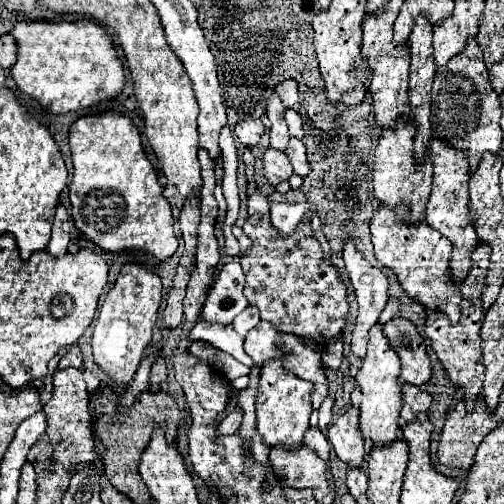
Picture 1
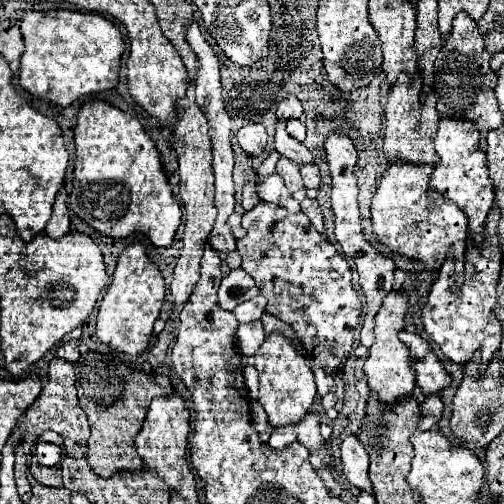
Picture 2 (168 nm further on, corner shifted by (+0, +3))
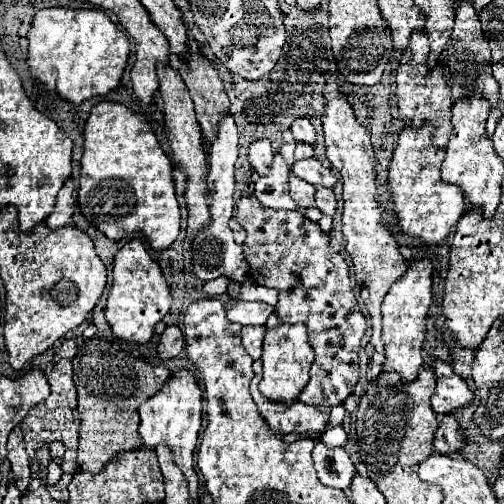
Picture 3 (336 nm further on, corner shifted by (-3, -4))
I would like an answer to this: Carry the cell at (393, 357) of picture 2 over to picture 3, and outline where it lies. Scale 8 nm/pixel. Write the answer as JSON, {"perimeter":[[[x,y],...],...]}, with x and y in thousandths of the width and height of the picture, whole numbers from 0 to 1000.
{"perimeter":[[[847,514],[819,518],[800,554],[792,554],[760,593],[760,665],[756,665],[756,673],[764,677],[760,736],[788,736],[796,744],[796,760],[823,756],[831,728],[839,724],[835,681],[843,669],[843,629],[855,605],[855,542],[859,530]]]}

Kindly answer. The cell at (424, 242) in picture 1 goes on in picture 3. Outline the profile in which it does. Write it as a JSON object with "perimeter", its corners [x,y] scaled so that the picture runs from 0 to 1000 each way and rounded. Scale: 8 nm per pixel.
{"perimeter":[[[804,252],[772,327],[768,383],[780,403],[788,446],[800,466],[823,470],[839,482],[887,478],[895,454],[907,446],[923,419],[919,383],[911,371],[879,363],[871,351],[879,315],[883,304],[855,292],[855,252],[839,252],[839,260],[815,260],[815,252]]]}

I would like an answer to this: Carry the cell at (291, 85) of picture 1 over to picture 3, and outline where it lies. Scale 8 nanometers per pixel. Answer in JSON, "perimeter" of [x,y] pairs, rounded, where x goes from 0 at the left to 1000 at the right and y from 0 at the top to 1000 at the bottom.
{"perimeter":[[[589,232],[577,248],[577,264],[589,280],[601,284],[625,284],[625,256],[609,232]]]}

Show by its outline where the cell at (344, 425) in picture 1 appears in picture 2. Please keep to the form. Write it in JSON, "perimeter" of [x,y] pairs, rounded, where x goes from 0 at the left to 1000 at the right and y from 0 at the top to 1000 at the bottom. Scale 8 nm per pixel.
{"perimeter":[[[687,865],[675,885],[679,901],[679,937],[683,948],[718,976],[738,976],[738,960],[730,952],[730,901],[706,865]]]}

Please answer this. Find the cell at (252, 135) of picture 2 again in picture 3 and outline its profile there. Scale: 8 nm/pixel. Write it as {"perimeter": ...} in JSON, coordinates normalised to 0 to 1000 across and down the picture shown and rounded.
{"perimeter":[[[510,276],[494,288],[494,323],[514,347],[530,347],[542,323],[542,296],[534,276]]]}

